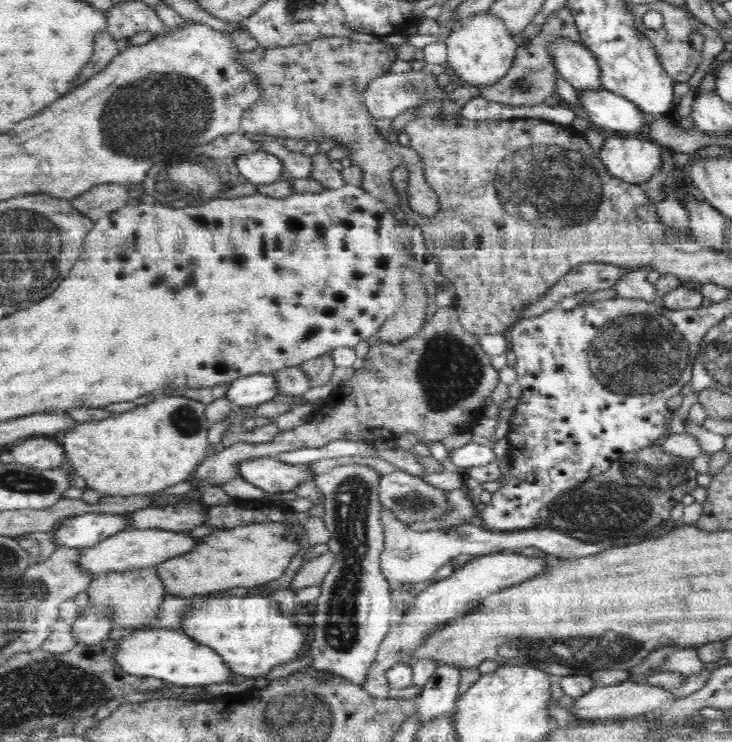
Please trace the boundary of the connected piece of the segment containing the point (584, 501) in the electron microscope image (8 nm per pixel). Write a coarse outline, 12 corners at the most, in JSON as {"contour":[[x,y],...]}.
{"contour":[[660,442],[556,497],[550,528],[646,542],[696,487]]}

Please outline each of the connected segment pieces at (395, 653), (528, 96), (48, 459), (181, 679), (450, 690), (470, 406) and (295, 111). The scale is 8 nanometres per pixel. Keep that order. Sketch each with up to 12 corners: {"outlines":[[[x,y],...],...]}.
{"outlines":[[[480,555],[413,597],[380,643],[363,689],[386,699],[385,672],[426,634],[483,598],[538,578],[544,558]],[[569,10],[552,13],[519,46],[513,66],[484,99],[520,108],[556,91],[546,46],[558,37],[581,44]],[[32,437],[8,449],[14,461],[38,470],[61,468],[61,444]],[[159,626],[119,639],[126,674],[178,686],[234,674],[209,646]],[[437,666],[415,701],[420,726],[455,710],[457,666]],[[440,308],[364,367],[314,422],[207,455],[221,485],[246,459],[332,440],[443,442],[477,425],[499,374]],[[318,37],[238,55],[262,98],[240,131],[338,142],[362,188],[412,215],[438,193],[384,140],[363,93],[398,60],[381,40]]]}

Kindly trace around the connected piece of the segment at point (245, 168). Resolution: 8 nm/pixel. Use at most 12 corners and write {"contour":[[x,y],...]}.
{"contour":[[252,151],[235,158],[244,178],[272,184],[284,176],[273,154]]}

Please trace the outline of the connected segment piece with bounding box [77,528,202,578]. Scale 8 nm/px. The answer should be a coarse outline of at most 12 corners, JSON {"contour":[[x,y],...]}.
{"contour":[[124,529],[85,548],[94,578],[155,567],[192,550],[186,532]]}

